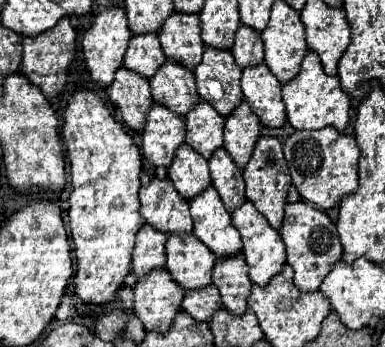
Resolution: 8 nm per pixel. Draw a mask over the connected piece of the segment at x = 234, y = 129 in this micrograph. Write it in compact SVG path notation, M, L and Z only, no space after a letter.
M242 101L228 117L226 117L226 127L224 127L224 149L230 153L230 157L234 159L234 163L244 169L244 163L250 159L252 155L252 149L254 149L254 143L256 143L256 137L260 135L260 119L252 113L250 105L246 101Z

